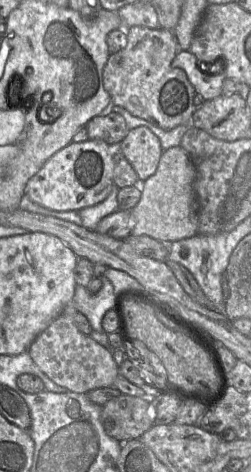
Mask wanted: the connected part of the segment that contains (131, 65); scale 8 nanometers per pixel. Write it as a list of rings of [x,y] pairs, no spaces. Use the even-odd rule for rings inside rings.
[[[132,26],[126,30],[126,46],[117,52],[110,53],[103,70],[104,88],[110,95],[112,103],[164,130],[170,130],[182,124],[190,125],[196,109],[193,102],[195,89],[185,71],[172,66],[172,60],[179,50],[174,32],[161,27],[150,29],[142,26]]]

